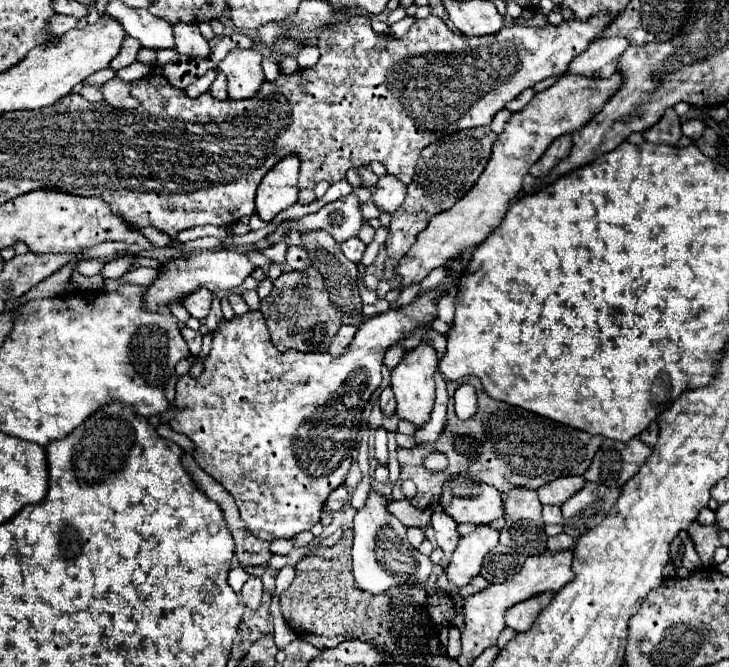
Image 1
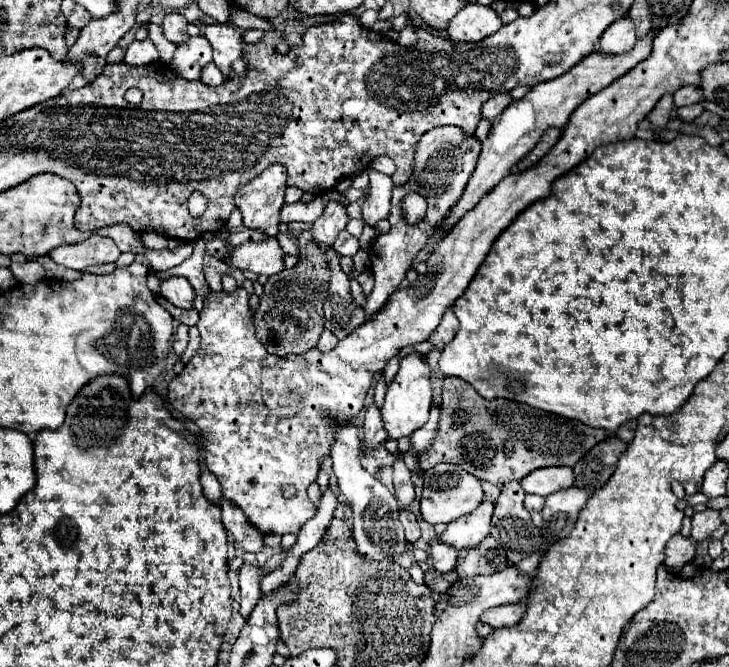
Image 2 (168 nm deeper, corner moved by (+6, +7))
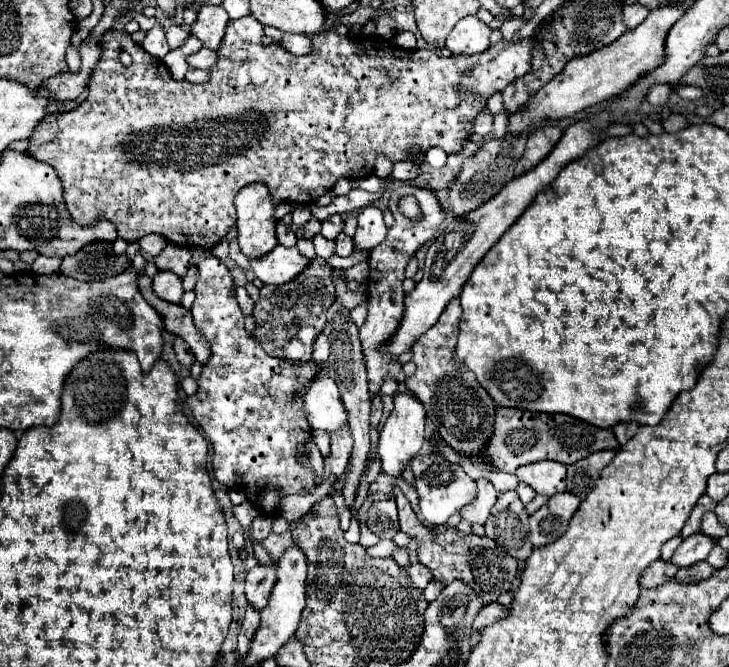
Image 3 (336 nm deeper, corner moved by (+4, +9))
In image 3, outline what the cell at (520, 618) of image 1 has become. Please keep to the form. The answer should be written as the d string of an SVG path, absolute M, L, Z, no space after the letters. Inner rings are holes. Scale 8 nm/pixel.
M491 602L491 604L487 604L485 608L481 608L481 612L477 614L477 618L475 618L475 622L473 622L473 628L481 632L487 624L491 624L491 622L495 622L495 620L503 618L507 612L509 612L509 608L505 608L505 606L501 606L501 604Z

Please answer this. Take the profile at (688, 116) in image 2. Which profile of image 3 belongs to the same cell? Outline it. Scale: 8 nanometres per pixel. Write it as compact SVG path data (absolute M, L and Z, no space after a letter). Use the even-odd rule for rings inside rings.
M671 114L665 122L663 122L663 128L667 130L667 132L677 132L677 130L683 130L683 128L687 128L689 126L689 122L687 122L687 118L683 116L683 114Z

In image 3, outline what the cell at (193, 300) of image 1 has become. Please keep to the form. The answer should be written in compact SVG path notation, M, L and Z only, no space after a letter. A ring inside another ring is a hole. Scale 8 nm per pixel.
M157 272L157 276L153 276L153 290L159 298L173 304L179 304L185 292L181 278L173 276L173 272Z

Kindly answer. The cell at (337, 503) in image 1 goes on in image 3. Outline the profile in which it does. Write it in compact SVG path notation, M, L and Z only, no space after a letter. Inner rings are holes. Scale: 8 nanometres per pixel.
M317 430L317 432L313 432L313 442L317 444L321 456L327 458L329 456L329 434L325 434L323 430Z

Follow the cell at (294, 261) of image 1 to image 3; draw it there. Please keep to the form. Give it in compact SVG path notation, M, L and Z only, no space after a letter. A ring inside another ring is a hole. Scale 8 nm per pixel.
M277 224L277 240L281 246L295 246L297 244L295 232L285 224Z

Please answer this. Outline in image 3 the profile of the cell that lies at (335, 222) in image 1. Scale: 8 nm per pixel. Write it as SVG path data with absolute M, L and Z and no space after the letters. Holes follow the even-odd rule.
M333 214L321 222L321 236L325 236L327 240L335 240L339 232L341 232L341 216L339 214Z

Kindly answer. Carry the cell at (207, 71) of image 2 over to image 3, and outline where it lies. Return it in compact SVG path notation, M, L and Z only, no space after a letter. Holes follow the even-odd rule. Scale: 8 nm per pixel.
M191 68L185 78L187 78L189 82L193 82L193 84L205 84L205 82L209 82L209 76L211 76L211 70L197 70L197 68Z

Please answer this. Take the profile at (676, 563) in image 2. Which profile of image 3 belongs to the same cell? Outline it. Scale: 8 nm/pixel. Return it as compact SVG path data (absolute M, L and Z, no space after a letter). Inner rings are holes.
M655 560L641 576L641 588L657 588L659 584L667 582L669 578L673 578L677 574L677 566L673 562L665 562L665 560Z

